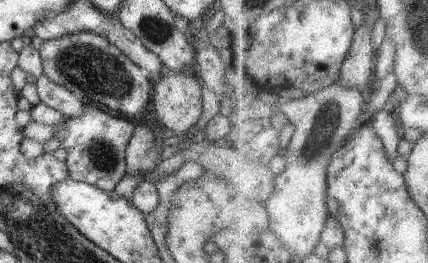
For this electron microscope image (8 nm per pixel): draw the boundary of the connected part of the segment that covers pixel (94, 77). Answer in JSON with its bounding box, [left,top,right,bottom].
[39,31,153,120]

